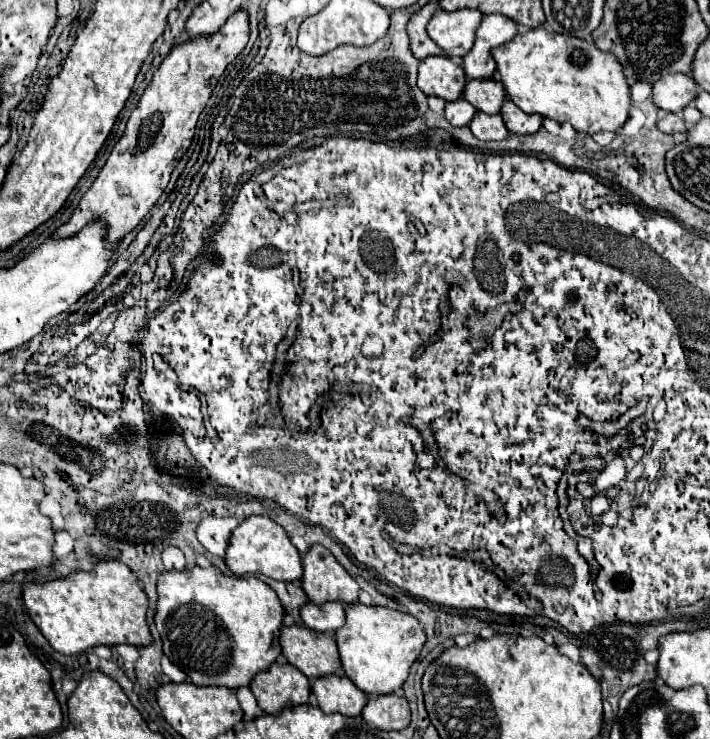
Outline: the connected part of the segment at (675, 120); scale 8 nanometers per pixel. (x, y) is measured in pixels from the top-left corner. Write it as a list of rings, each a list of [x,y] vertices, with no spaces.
[[[666,113],[664,117],[660,117],[658,123],[656,123],[656,127],[660,131],[664,131],[664,133],[670,133],[670,135],[674,135],[674,133],[686,133],[684,119],[680,115],[672,115],[672,113]]]

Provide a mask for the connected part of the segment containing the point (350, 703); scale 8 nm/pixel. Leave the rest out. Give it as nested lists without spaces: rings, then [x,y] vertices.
[[[344,673],[318,677],[312,683],[312,693],[324,713],[342,713],[348,717],[360,715],[368,701],[368,697]]]

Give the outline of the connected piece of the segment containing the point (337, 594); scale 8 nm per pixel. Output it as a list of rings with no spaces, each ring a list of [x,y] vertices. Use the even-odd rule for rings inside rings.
[[[312,545],[302,557],[302,567],[302,589],[308,601],[316,605],[326,601],[342,601],[344,605],[350,605],[358,599],[358,583],[326,547]]]

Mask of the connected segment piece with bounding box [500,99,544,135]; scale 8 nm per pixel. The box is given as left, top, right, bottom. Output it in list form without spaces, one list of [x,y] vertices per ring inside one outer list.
[[[510,99],[504,101],[502,109],[500,109],[500,115],[508,127],[510,133],[516,133],[516,135],[530,135],[530,133],[536,133],[542,125],[542,115],[538,113],[524,113],[522,109],[518,109]]]

